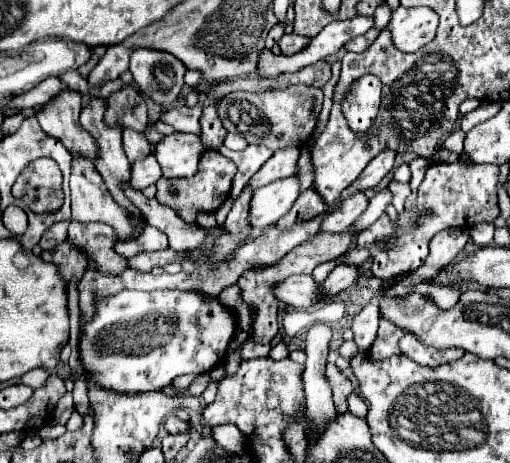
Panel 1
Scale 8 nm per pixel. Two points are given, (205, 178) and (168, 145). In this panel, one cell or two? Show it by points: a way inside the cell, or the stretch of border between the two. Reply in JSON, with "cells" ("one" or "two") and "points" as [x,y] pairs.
{"cells":"two","points":[[162,177],[170,179],[192,178],[198,172],[199,162],[201,161],[203,154],[206,154],[206,149]]}

